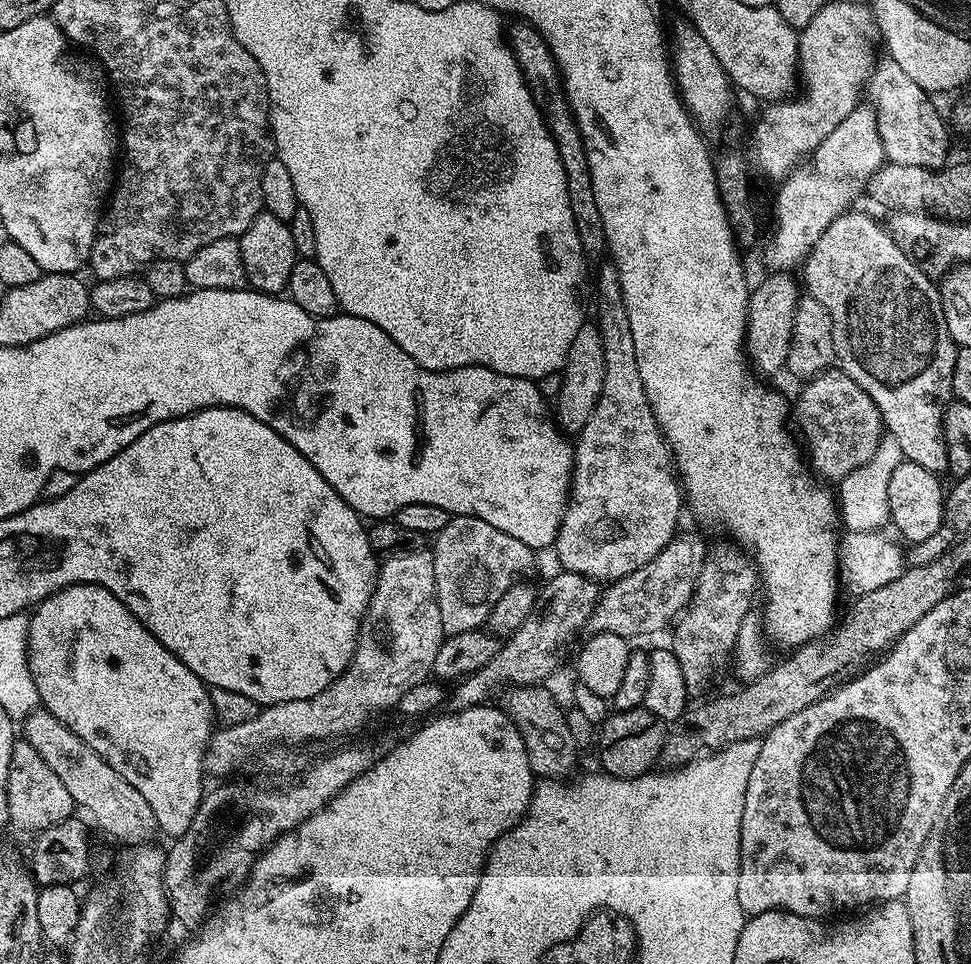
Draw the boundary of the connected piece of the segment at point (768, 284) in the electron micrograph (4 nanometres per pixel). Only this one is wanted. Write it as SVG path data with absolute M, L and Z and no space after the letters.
M772 272L748 293L748 325L744 331L746 356L751 367L765 377L774 375L788 363L796 304L802 295L801 285L794 277L792 272Z

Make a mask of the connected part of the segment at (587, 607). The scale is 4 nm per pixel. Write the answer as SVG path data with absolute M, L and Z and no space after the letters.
M563 570L557 571L557 575L552 577L537 593L535 606L530 614L526 616L526 621L510 637L507 637L500 647L498 654L494 656L478 671L474 671L469 676L463 677L453 688L446 700L448 712L461 712L464 709L481 707L485 705L498 690L513 688L517 686L539 685L555 670L558 664L560 646L571 640L572 636L580 629L584 628L589 617L592 616L593 610L599 600L599 585L584 575L574 574Z

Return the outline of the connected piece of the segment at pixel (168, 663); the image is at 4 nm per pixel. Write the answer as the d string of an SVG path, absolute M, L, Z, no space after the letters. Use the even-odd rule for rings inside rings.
M75 584L69 588L60 588L54 595L47 596L41 604L36 605L28 621L28 661L34 674L34 686L38 686L40 703L46 711L54 714L58 722L74 730L78 738L86 741L110 767L118 770L122 778L126 778L126 782L130 782L130 786L134 786L142 794L142 798L146 798L156 819L156 827L161 833L164 831L168 838L186 834L190 830L190 822L194 822L194 814L198 814L198 806L204 799L206 791L204 755L208 749L208 739L212 737L214 731L212 694L209 685L199 680L173 652L162 647L145 630L142 622L138 622L138 618L130 614L127 606L118 598L114 598L114 594L110 594L110 590L97 584Z

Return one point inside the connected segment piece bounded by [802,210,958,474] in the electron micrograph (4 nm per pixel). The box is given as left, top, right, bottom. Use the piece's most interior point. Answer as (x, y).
(889, 332)

